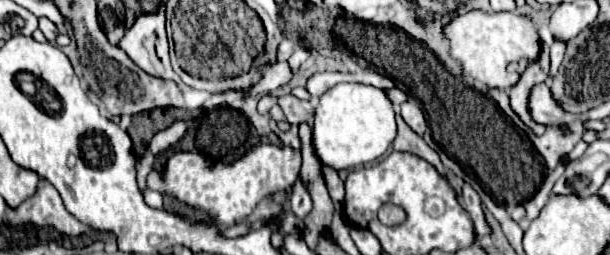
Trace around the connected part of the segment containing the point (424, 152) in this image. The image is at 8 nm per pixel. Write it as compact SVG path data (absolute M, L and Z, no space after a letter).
M398 114L396 116L396 122L398 122L398 136L394 140L394 150L400 150L400 152L410 152L410 154L416 154L420 156L422 160L430 162L442 176L446 176L446 170L440 162L440 156L416 134L410 130L410 126L402 120L402 116Z

